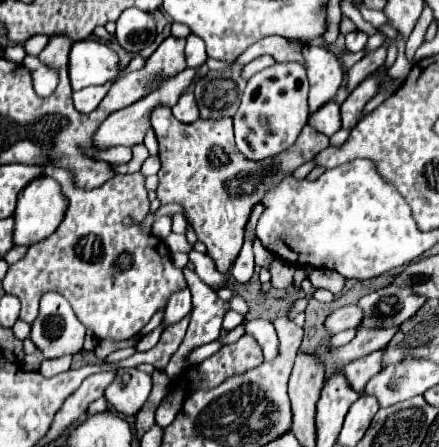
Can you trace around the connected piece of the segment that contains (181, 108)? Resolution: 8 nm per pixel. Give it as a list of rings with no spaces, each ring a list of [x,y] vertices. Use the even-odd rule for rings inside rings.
[[[186,91],[178,103],[172,107],[172,115],[182,123],[192,123],[198,119],[198,105],[194,101],[194,93]]]

